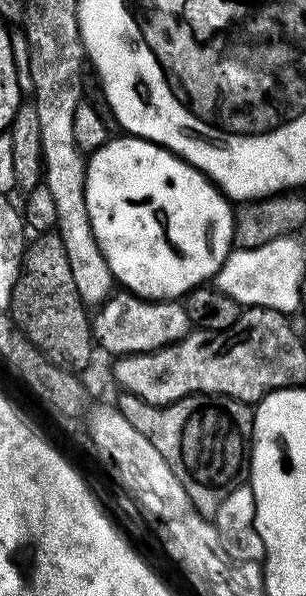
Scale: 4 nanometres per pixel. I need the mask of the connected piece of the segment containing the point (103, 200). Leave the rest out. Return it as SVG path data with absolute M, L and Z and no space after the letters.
M137 137L107 138L105 145L86 159L84 201L92 217L92 233L112 269L115 280L141 299L178 299L213 280L234 247L234 212L227 199L191 163Z

